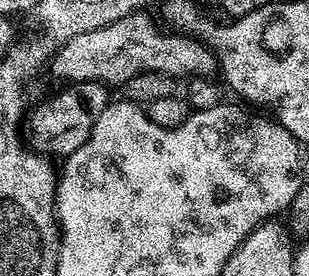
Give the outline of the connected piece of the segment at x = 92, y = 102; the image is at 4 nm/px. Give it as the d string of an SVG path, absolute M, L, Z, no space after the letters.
M74 83L63 89L65 91L42 100L33 111L31 108L27 112L22 135L37 155L67 157L82 149L94 129L94 121L102 117L102 109L106 109L110 102L109 88L102 83Z

